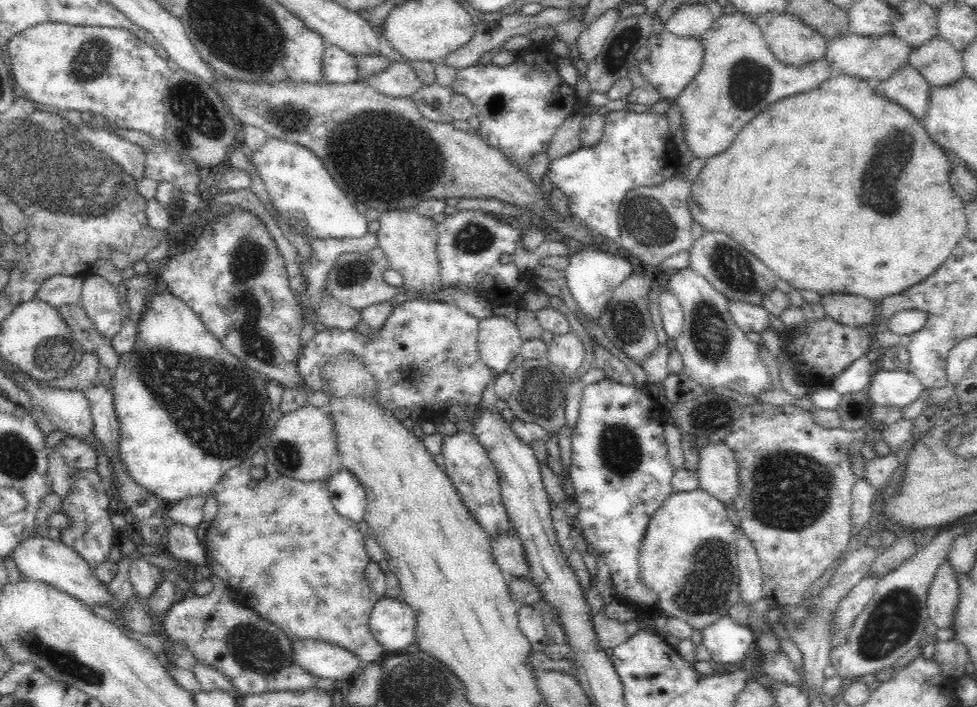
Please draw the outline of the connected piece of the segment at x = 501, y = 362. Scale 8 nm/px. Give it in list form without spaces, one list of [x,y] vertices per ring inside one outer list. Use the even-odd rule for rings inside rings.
[[[490,316],[479,320],[477,350],[479,358],[493,374],[507,372],[522,346],[519,330],[504,316]]]

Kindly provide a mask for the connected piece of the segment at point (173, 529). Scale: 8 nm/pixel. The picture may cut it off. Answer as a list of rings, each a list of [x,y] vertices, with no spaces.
[[[168,523],[165,550],[179,562],[207,565],[205,548],[198,541],[195,528],[182,523]]]

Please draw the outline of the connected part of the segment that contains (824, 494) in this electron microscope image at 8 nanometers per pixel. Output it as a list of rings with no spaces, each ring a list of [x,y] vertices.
[[[747,401],[743,406],[743,413],[740,418],[732,426],[730,434],[726,436],[725,442],[728,448],[732,449],[736,462],[739,466],[739,493],[736,495],[733,506],[740,517],[741,529],[744,531],[746,540],[752,543],[752,548],[756,549],[758,561],[760,561],[762,572],[762,598],[770,598],[772,600],[771,608],[776,606],[796,605],[800,598],[809,590],[816,580],[820,579],[827,570],[832,566],[835,559],[840,558],[844,554],[844,550],[848,543],[851,542],[851,492],[855,482],[856,475],[850,468],[849,448],[855,440],[863,440],[862,431],[847,432],[842,428],[822,428],[812,421],[811,412],[802,409],[798,405],[780,405],[762,403],[758,401]]]

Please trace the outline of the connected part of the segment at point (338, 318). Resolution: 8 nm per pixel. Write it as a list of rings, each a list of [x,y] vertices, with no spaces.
[[[327,292],[318,306],[319,322],[327,326],[328,329],[347,330],[354,329],[358,322],[362,322],[362,318],[359,310],[341,304]]]

